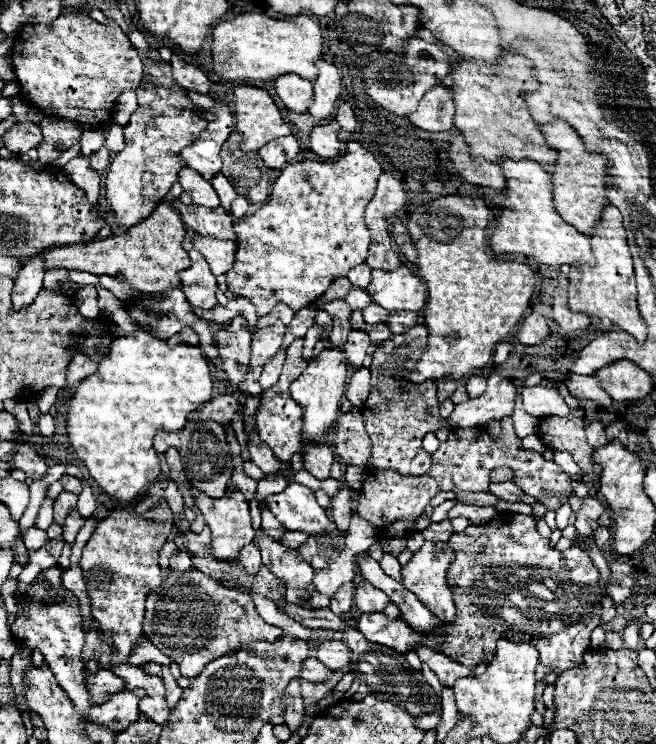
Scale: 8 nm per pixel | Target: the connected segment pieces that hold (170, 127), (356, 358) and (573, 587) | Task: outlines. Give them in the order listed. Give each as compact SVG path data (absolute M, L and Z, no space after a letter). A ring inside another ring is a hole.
M101 6L101 12L107 18L113 18L129 36L131 44L139 52L139 58L143 60L143 72L145 80L143 84L151 86L139 86L137 90L137 102L139 108L131 116L131 122L125 126L125 150L119 152L113 162L109 164L107 176L105 176L105 190L107 190L107 202L113 210L115 222L119 226L131 228L145 220L153 208L167 196L171 186L177 180L179 170L185 166L185 162L179 158L179 152L197 140L199 132L207 128L207 120L197 114L197 106L187 98L187 94L173 82L171 66L161 60L159 52L151 48L143 34L133 28L133 22L127 22L121 10L115 6Z
M351 330L347 337L347 344L343 346L345 354L347 354L347 360L351 366L355 368L361 368L365 356L367 356L367 346L371 344L370 337L365 332L357 332L357 330Z
M509 512L497 514L487 524L451 534L447 544L455 552L447 580L455 588L457 618L445 624L441 640L421 636L403 618L391 620L383 612L371 612L361 614L357 620L357 628L369 642L379 642L399 654L427 646L473 668L479 660L491 660L495 642L507 638L533 644L539 650L539 662L547 668L581 668L591 630L601 624L599 572L583 548L571 546L559 552L537 532L531 516ZM459 586L469 586L469 592L461 592Z

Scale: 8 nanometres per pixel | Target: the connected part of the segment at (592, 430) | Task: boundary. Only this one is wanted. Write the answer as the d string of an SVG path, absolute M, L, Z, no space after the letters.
M591 422L587 426L587 440L593 448L601 448L607 444L607 438L605 438L605 426L601 422Z

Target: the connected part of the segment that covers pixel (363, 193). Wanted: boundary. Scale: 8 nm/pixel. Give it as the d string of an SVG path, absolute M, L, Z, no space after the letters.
M349 142L343 154L335 160L301 160L283 168L271 186L267 202L251 216L233 224L233 232L237 234L237 254L233 268L227 272L229 290L235 292L235 296L247 298L255 306L259 318L269 314L279 302L287 304L295 312L315 302L335 278L347 276L351 268L365 262L371 238L363 220L363 212L377 190L379 176L379 162L357 142Z

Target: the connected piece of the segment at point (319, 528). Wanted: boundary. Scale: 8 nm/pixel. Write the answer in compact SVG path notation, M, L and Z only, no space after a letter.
M291 482L283 492L265 498L267 508L287 530L301 530L307 534L341 536L327 512L317 504L313 492L297 482Z

